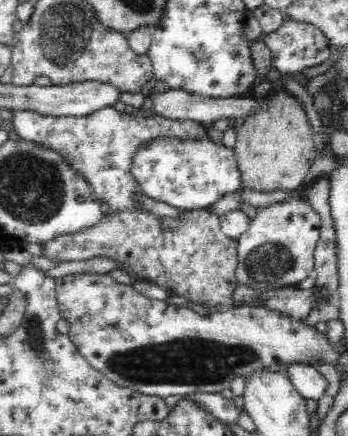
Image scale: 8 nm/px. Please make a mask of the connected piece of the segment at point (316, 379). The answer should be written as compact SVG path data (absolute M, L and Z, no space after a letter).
M294 363L287 366L288 381L302 395L302 398L319 400L326 392L326 381L314 366L308 363Z

